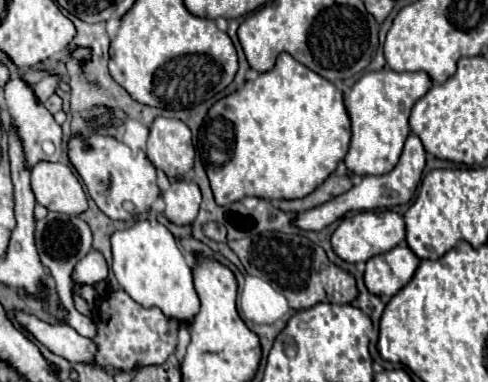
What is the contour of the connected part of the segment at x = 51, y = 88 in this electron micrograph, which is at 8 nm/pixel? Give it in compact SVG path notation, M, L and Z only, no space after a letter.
M45 75L37 85L35 85L35 95L39 97L39 101L45 101L49 95L55 93L55 89L59 87L61 77L57 75Z

